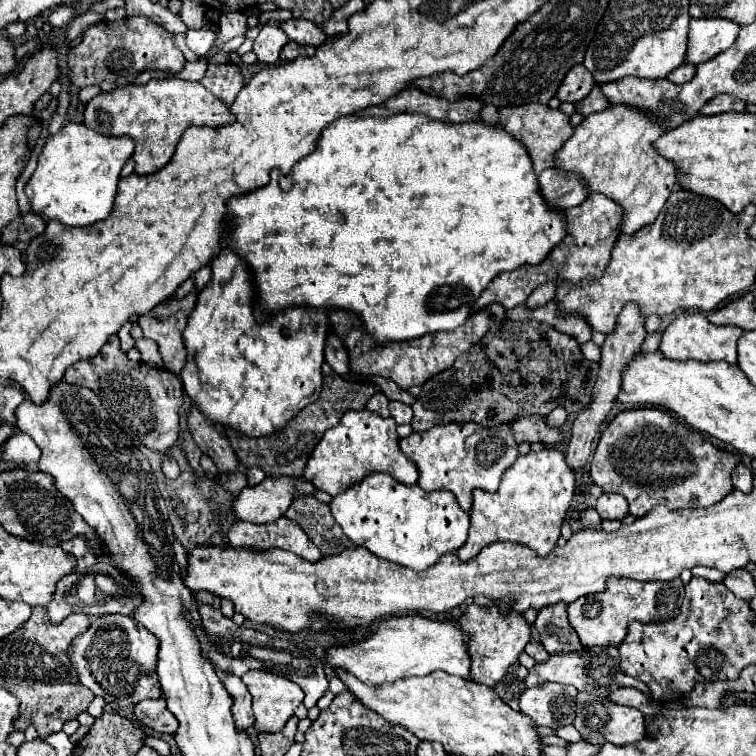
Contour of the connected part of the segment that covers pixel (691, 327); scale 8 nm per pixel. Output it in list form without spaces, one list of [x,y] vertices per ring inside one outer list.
[[[695,313],[695,315],[677,315],[675,321],[669,323],[669,327],[663,331],[661,335],[661,343],[659,343],[659,353],[663,353],[665,359],[673,359],[673,361],[687,361],[687,359],[695,359],[695,361],[727,361],[727,363],[735,363],[737,359],[737,339],[743,331],[739,327],[719,327],[707,321],[705,315]]]

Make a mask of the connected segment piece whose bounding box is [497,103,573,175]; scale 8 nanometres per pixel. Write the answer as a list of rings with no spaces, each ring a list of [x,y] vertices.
[[[527,103],[527,105],[517,105],[517,107],[501,107],[499,109],[499,123],[501,129],[505,129],[511,137],[519,139],[527,153],[533,159],[533,171],[539,175],[541,171],[553,167],[553,155],[555,151],[573,135],[573,127],[569,125],[569,117],[561,113],[559,109],[549,109],[547,105],[541,103]]]

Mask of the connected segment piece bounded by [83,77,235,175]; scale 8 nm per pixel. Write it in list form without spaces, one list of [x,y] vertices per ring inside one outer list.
[[[173,77],[151,79],[147,85],[127,85],[93,97],[85,107],[83,125],[107,137],[131,137],[135,141],[135,173],[151,175],[167,165],[187,127],[223,127],[233,121],[235,117],[229,107],[211,95],[201,83]]]

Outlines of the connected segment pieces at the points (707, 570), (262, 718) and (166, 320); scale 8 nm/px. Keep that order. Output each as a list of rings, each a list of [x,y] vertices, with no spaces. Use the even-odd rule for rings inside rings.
[[[695,567],[695,569],[691,569],[691,573],[707,579],[707,581],[723,581],[723,577],[725,577],[723,573],[719,573],[717,569],[711,569],[711,567]]]
[[[249,671],[241,679],[253,697],[255,727],[259,731],[277,733],[303,703],[303,689],[285,677],[267,671]]]
[[[189,293],[183,299],[169,299],[167,303],[157,305],[151,313],[139,317],[139,327],[143,337],[153,339],[159,347],[165,369],[175,375],[181,373],[185,363],[185,347],[181,341],[187,315],[195,307],[195,293]]]

